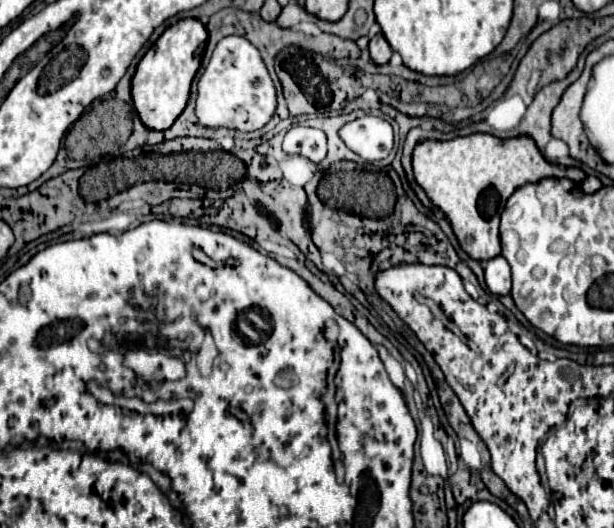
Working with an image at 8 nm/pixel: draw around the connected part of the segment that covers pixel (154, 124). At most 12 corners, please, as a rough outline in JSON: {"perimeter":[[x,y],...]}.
{"perimeter":[[181,19],[143,55],[131,97],[165,131],[189,101],[207,27]]}

